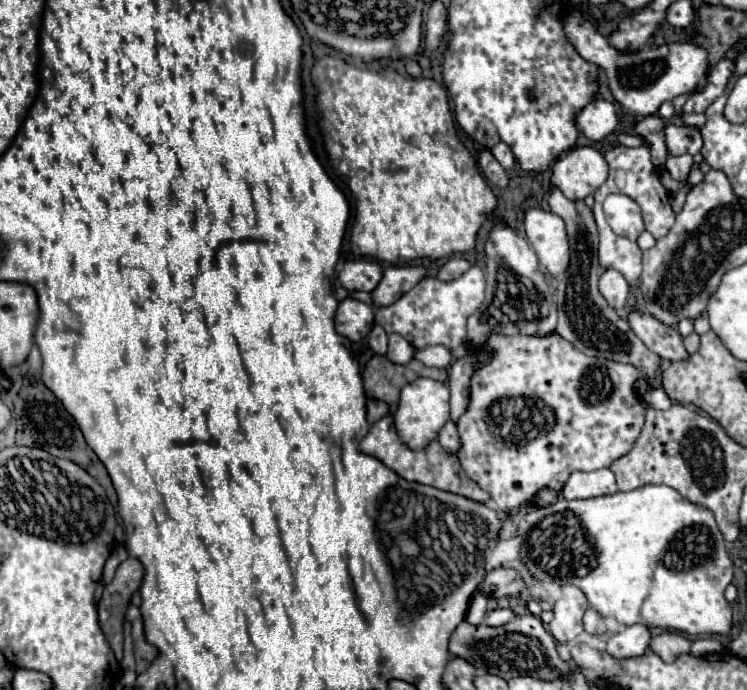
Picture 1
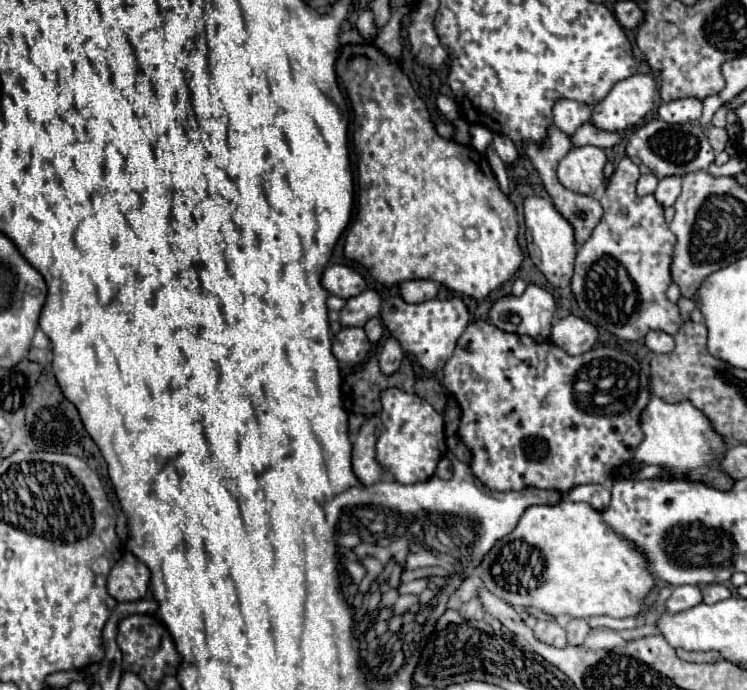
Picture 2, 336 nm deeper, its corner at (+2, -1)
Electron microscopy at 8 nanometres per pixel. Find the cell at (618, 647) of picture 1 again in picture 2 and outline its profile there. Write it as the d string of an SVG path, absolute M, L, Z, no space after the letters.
M681 585L681 587L675 587L671 597L665 601L665 609L669 613L679 613L679 611L685 611L685 609L691 609L695 605L699 605L703 601L701 597L701 589L695 587L695 585Z

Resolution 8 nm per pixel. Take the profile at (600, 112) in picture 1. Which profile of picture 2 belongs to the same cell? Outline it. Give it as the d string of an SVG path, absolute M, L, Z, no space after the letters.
M557 99L553 105L553 125L571 135L579 125L591 119L591 107L571 99Z

